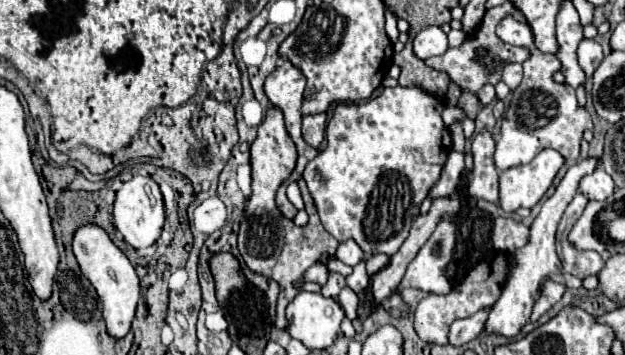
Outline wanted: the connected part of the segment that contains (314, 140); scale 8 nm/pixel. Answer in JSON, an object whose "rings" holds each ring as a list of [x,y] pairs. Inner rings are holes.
{"rings":[[[326,112],[316,114],[316,116],[306,116],[302,120],[302,136],[310,146],[314,146],[314,148],[320,146],[322,138],[324,138],[324,130],[326,130],[326,120],[328,120]]]}

